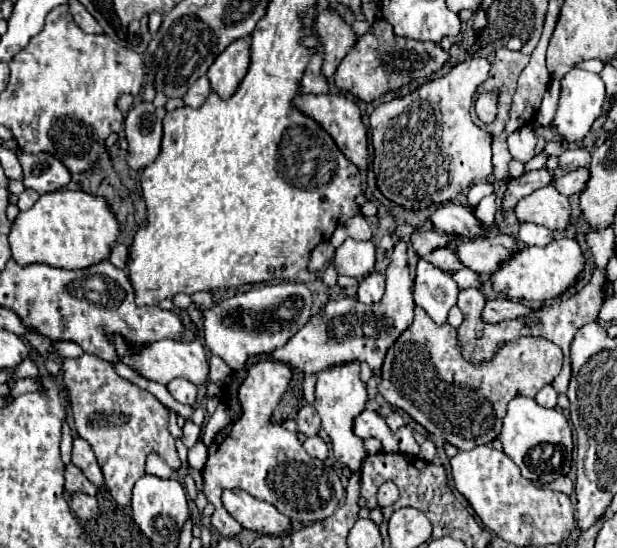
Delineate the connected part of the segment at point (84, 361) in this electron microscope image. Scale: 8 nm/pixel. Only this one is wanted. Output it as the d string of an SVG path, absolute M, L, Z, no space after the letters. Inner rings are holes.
M84 354L76 360L66 358L62 364L62 374L78 436L92 446L108 492L118 504L130 504L132 486L140 476L144 476L148 452L158 452L176 472L182 468L174 438L168 432L168 410L150 392L120 378L110 362L92 354Z

